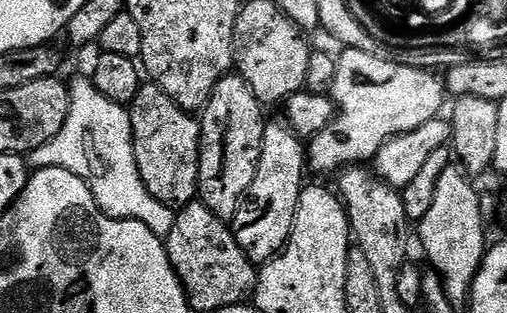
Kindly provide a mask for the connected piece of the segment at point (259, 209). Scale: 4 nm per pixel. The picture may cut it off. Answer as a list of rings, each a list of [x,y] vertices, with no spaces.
[[[285,122],[267,123],[256,178],[248,186],[242,205],[236,210],[232,231],[240,250],[254,265],[261,266],[273,260],[290,240],[296,218],[296,206],[304,187],[302,175],[308,172],[308,148]]]

